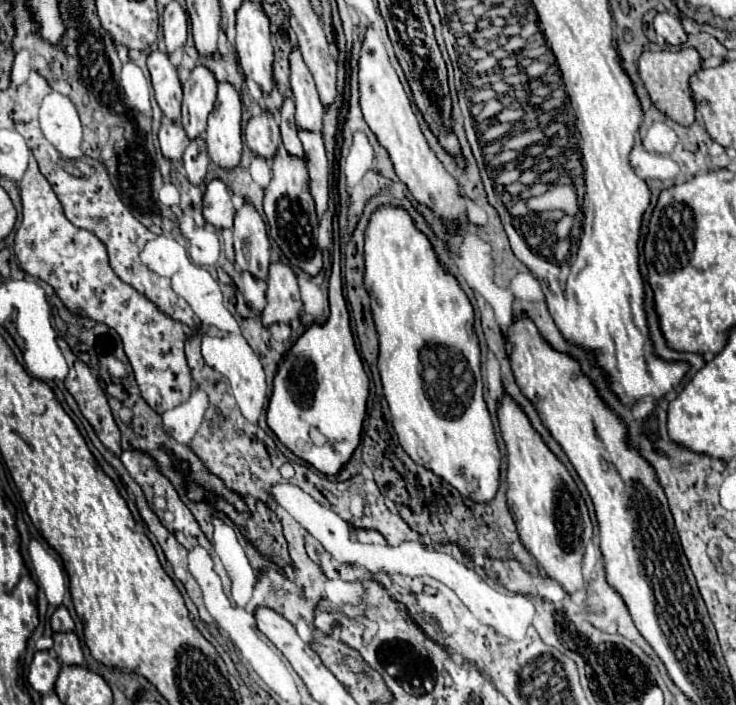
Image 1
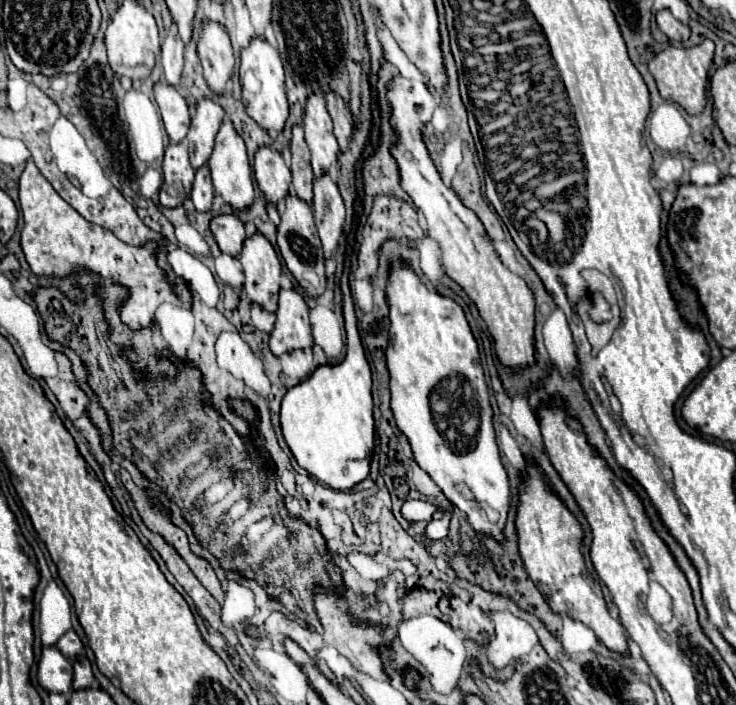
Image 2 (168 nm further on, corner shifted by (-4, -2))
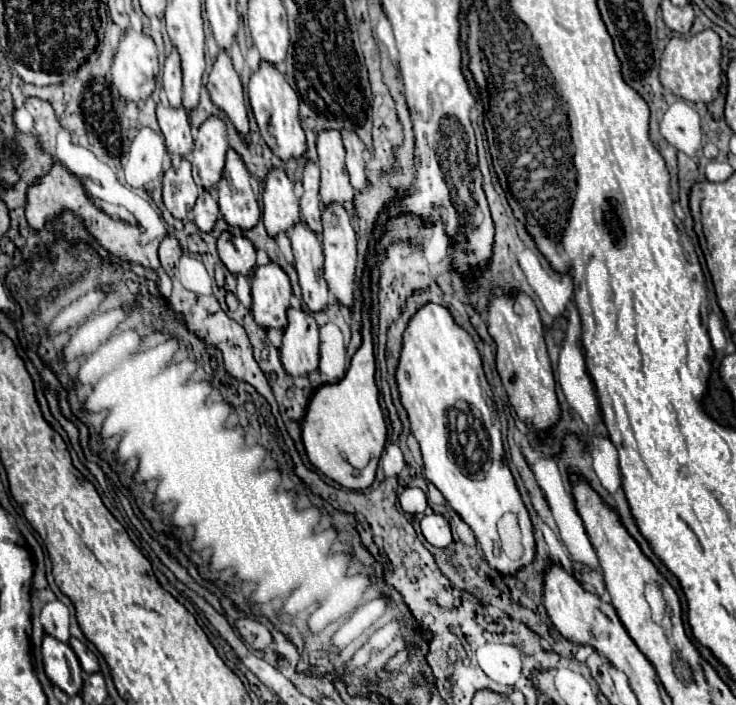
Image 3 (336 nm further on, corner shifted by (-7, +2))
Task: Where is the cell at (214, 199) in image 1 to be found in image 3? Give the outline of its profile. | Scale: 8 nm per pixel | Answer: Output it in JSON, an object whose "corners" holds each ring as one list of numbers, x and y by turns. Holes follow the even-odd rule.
{"corners":[[223,232,217,242,217,248,221,262,233,276,253,276,255,248,245,236,233,236,231,232]]}

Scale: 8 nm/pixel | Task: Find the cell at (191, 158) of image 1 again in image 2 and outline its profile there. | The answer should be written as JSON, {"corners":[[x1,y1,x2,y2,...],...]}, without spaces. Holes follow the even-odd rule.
{"corners":[[204,164,204,166,200,166,196,170,196,178,194,178,194,184,192,184,190,198,192,198,194,206,196,206,196,210,200,210,200,212,206,212,206,210,212,208,214,186,212,186,212,180,210,180,208,164]]}

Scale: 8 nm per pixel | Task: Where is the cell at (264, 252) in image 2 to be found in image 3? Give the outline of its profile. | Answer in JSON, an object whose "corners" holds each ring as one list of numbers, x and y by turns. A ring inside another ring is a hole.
{"corners":[[273,262,255,268,251,280,251,294,253,294,251,312,255,322,265,330,275,328,283,332,287,326,287,310,291,300,291,284,287,274]]}

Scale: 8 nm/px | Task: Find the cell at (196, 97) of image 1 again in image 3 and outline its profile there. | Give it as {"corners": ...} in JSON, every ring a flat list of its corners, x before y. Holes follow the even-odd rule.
{"corners":[[211,116,199,128,194,139,193,152,189,155,192,176,198,187,213,192,223,174,227,148,229,144,225,134,225,124,217,116]]}

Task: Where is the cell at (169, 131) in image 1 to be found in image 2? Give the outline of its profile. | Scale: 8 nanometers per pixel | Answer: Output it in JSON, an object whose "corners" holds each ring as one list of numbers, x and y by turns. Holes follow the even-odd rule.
{"corners":[[176,142,166,146,164,154,164,184,160,188,160,204,174,208,180,206,188,196,194,180,194,168,188,160,186,142]]}

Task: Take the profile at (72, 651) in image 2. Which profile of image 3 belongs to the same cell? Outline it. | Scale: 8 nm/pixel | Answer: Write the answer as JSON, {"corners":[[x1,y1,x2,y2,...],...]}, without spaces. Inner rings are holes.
{"corners":[[71,638,69,644,71,644,71,648,75,650,75,654,77,654,77,658,79,658,79,662,81,662,85,674,99,672,99,660,97,660,97,656,95,656,85,644,81,644,77,638]]}

